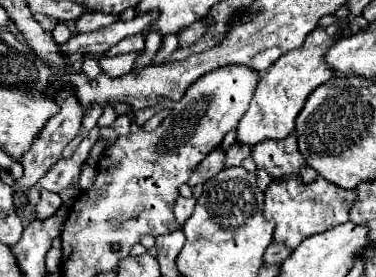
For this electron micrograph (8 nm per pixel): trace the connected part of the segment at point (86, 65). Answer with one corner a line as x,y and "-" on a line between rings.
87,55
87,57
83,59
83,69
81,69
81,71
87,75
87,79
95,79
95,77
101,73
101,69
99,69
99,65
97,65
97,57

